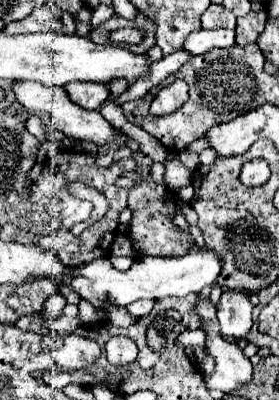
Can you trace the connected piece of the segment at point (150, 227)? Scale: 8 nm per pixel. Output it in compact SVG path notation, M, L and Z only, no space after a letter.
M134 171L123 173L115 185L129 190L129 207L133 209L133 219L129 223L129 239L131 239L137 255L181 257L181 255L189 253L195 239L189 231L181 231L179 227L175 227L171 223L171 213L175 211L177 205L165 187L157 185L151 177L145 180L141 179Z

